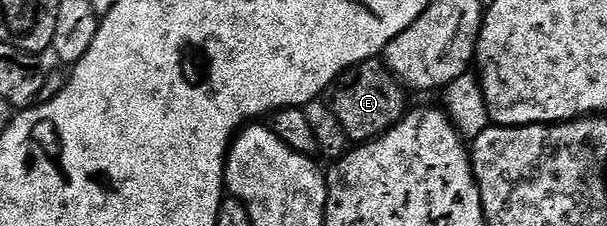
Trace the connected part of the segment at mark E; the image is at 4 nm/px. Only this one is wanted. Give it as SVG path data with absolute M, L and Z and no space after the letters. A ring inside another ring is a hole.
M382 59L366 60L356 68L349 68L332 85L329 96L331 109L345 128L348 141L366 142L383 136L389 129L402 120L409 111L408 93L404 85L395 79L391 69Z

